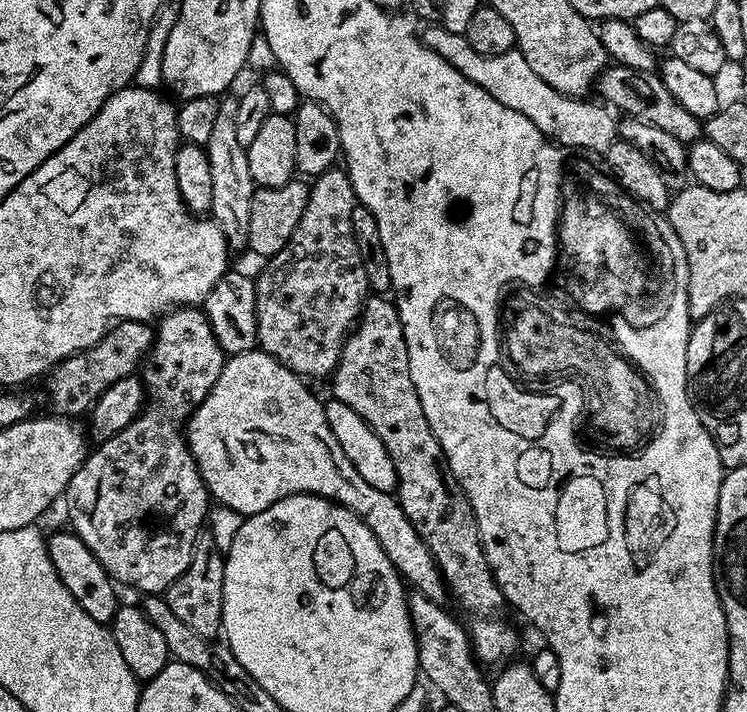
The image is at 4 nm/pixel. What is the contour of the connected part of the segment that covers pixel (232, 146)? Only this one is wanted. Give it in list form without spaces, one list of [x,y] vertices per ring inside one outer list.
[[[232,94],[225,95],[220,100],[218,118],[214,122],[214,131],[211,132],[206,145],[210,158],[210,178],[214,182],[214,198],[212,199],[210,216],[227,238],[229,249],[241,248],[244,250],[248,247],[250,202],[252,201],[254,185],[250,178],[248,149],[242,146],[242,142],[238,142],[236,118],[238,118],[238,99]]]

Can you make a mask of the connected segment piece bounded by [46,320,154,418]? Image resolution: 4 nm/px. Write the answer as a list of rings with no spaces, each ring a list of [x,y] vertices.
[[[121,320],[113,324],[95,346],[85,352],[75,352],[61,364],[55,364],[46,376],[51,411],[65,418],[79,417],[79,412],[87,413],[111,384],[133,375],[143,365],[152,349],[153,339],[154,328],[151,323]]]

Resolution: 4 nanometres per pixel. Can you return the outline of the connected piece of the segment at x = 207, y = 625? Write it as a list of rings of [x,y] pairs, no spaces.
[[[207,530],[201,531],[196,538],[196,545],[190,558],[190,566],[176,581],[168,587],[166,599],[170,610],[185,626],[190,626],[194,634],[202,634],[202,638],[215,640],[221,635],[224,627],[222,606],[224,605],[224,562],[225,553],[214,546],[214,538]]]

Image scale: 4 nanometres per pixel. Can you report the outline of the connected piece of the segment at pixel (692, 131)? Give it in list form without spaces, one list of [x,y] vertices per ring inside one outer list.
[[[613,63],[600,73],[598,77],[599,88],[601,94],[604,95],[602,100],[605,105],[611,106],[613,109],[621,108],[624,114],[629,117],[650,121],[654,126],[666,130],[668,134],[674,134],[674,138],[678,138],[685,146],[691,146],[701,139],[701,118],[690,113],[674,98],[664,85],[662,76],[655,71],[643,72],[625,64]]]

